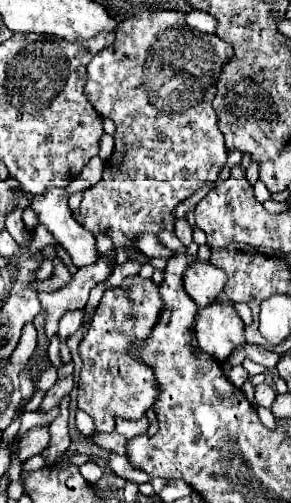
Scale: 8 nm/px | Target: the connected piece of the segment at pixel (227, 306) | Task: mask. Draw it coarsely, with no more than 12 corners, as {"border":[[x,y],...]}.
{"border":[[231,302],[199,310],[201,350],[225,362],[247,344],[245,324]]}

